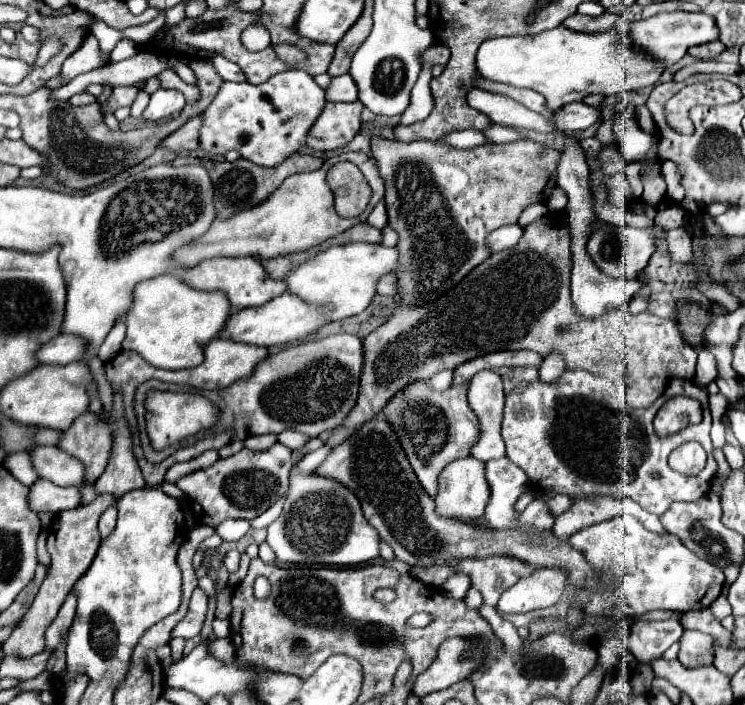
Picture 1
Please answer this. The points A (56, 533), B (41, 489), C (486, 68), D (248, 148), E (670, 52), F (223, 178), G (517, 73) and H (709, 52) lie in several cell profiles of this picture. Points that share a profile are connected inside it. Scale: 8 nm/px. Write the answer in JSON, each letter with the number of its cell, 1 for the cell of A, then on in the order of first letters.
{"A":1,"B":2,"C":3,"D":4,"E":5,"F":6,"G":3,"H":7}

